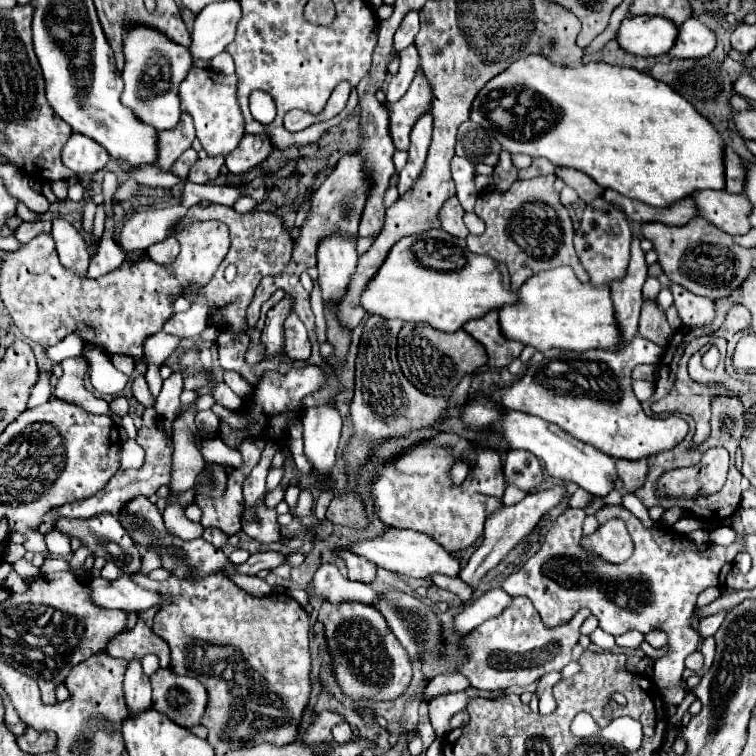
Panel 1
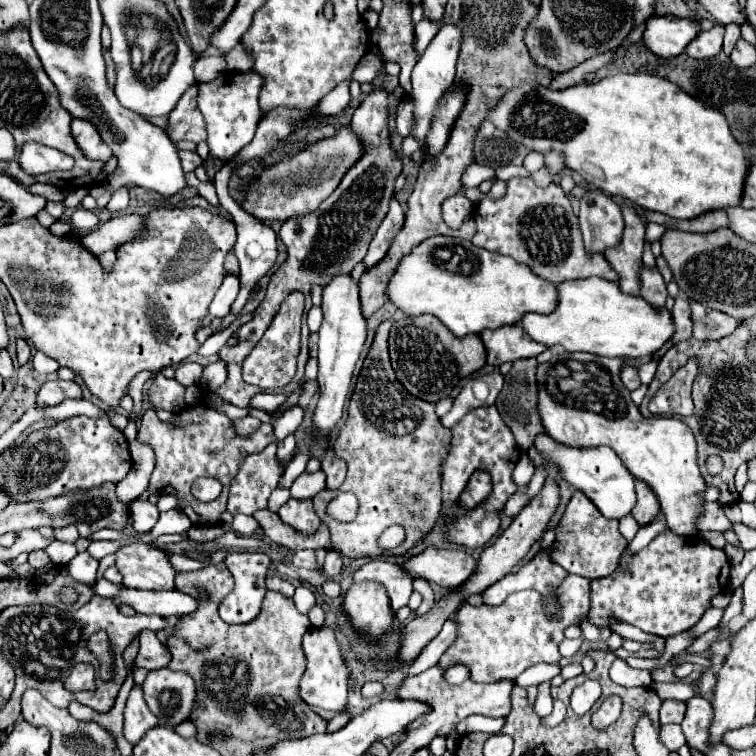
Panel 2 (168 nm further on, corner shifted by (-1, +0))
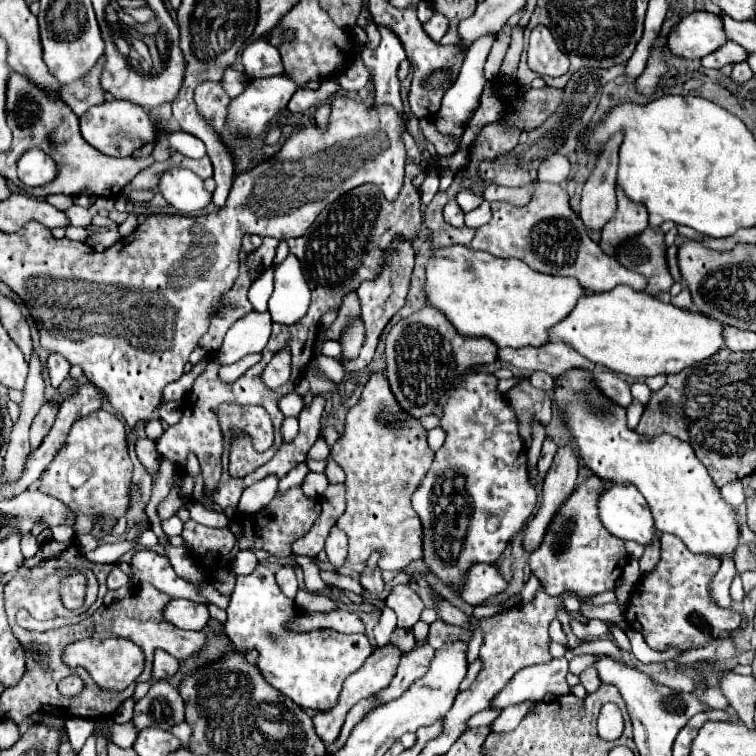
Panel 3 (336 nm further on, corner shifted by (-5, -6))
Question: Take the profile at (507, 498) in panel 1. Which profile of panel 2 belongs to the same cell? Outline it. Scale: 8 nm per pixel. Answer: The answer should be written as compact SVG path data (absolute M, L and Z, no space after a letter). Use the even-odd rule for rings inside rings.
M522 453L520 461L518 461L516 469L514 469L514 483L516 483L518 487L526 485L526 483L530 481L530 477L532 477L532 473L534 472L535 466L534 463L532 463L532 459L530 459L526 453Z

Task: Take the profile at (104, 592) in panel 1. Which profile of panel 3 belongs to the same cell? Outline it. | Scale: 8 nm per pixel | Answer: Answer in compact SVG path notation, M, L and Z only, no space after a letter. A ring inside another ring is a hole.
M170 599L168 605L164 607L164 619L180 629L200 631L208 623L210 615L208 615L208 607L196 601Z

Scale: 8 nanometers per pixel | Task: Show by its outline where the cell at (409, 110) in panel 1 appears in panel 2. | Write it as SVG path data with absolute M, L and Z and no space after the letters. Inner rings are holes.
M454 23L442 25L438 35L430 41L430 45L420 55L420 59L412 71L412 99L414 99L414 109L416 109L416 125L414 125L412 135L418 141L422 141L424 135L428 133L428 119L432 115L432 107L436 105L436 99L442 93L446 93L456 79L456 59L460 55L460 43L462 43L460 27Z

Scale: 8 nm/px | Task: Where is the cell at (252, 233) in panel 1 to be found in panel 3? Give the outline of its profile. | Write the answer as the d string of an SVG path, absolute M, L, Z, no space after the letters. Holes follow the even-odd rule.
M284 347L278 353L274 353L272 355L272 361L264 367L262 381L270 389L278 389L288 379L290 379L290 347Z

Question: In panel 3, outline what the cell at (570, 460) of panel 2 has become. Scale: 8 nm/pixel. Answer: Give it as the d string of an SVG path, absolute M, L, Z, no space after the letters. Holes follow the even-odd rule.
M612 483L610 489L600 493L598 511L602 525L614 537L632 539L646 545L656 535L648 503L634 485Z

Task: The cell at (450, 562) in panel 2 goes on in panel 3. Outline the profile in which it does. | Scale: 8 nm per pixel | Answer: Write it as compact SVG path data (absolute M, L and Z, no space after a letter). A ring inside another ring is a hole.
M476 563L464 573L460 595L466 603L478 605L488 597L502 593L504 589L506 589L506 581L502 579L502 575L494 565Z

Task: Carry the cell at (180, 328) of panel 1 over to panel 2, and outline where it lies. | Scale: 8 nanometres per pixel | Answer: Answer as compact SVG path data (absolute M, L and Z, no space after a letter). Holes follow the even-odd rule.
M226 275L224 283L220 285L220 289L218 289L218 293L216 293L216 297L214 297L212 305L210 305L210 315L214 315L214 317L228 315L230 305L234 303L234 299L238 295L238 287L240 287L238 285L238 277Z

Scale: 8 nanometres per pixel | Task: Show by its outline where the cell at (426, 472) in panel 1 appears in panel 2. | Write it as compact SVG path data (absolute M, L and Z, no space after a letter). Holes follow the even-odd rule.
M474 473L468 487L464 489L462 497L460 497L460 505L464 509L474 509L476 505L480 505L488 495L490 495L490 475L488 473Z

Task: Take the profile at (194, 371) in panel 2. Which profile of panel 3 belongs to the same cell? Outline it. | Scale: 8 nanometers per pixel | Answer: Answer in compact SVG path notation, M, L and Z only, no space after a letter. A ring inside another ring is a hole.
M252 311L252 313L244 315L242 321L236 321L228 329L228 333L216 353L216 359L222 365L230 365L246 355L262 353L262 349L266 347L266 343L270 339L270 327L272 327L270 313Z

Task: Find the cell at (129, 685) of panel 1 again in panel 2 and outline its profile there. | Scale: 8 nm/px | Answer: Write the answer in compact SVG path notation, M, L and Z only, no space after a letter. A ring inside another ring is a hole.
M136 685L130 691L126 711L124 711L124 737L132 745L136 745L140 741L140 735L144 735L144 731L156 725L158 725L158 719L156 715L152 715L152 711L148 711L144 697L142 697L142 687Z

